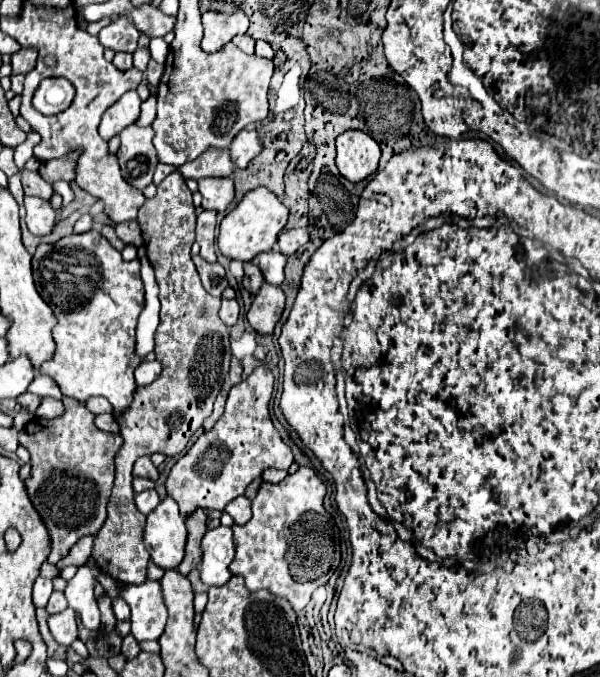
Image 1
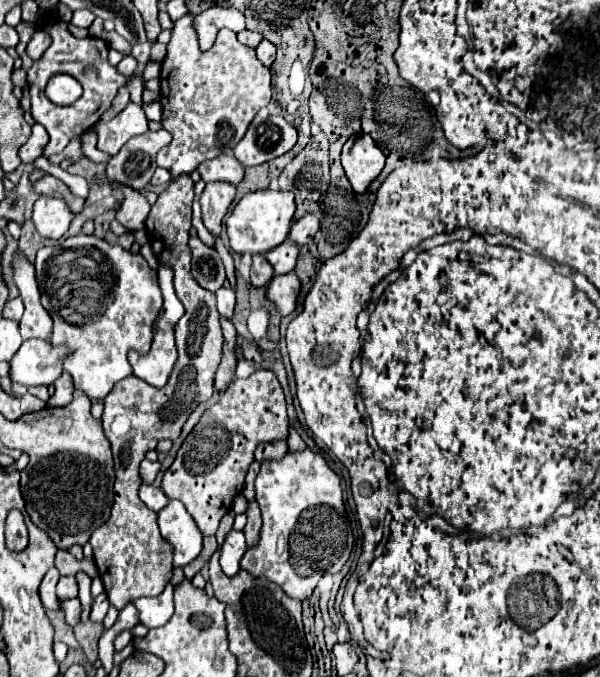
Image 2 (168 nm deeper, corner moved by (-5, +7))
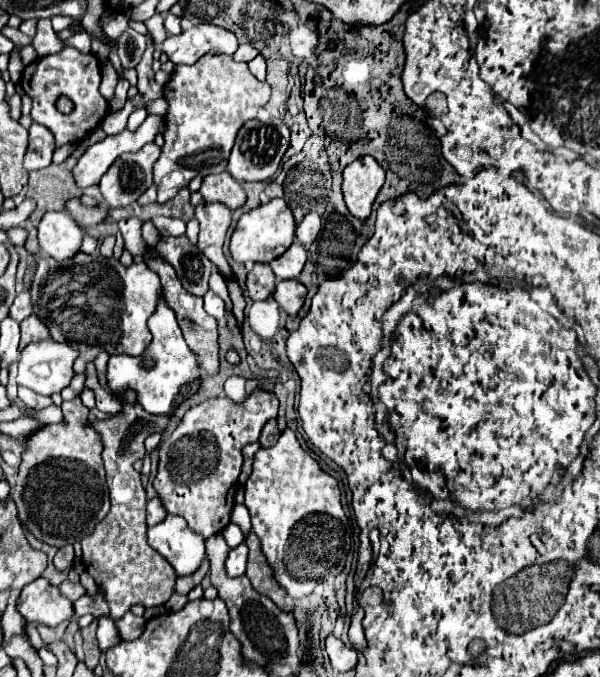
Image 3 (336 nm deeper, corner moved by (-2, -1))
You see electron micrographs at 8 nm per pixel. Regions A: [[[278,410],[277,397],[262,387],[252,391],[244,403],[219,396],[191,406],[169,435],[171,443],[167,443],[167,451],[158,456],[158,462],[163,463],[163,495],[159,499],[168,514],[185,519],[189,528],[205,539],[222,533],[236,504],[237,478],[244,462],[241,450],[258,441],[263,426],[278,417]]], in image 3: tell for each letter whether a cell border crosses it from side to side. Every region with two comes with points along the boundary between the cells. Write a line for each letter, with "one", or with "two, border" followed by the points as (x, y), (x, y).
A: one

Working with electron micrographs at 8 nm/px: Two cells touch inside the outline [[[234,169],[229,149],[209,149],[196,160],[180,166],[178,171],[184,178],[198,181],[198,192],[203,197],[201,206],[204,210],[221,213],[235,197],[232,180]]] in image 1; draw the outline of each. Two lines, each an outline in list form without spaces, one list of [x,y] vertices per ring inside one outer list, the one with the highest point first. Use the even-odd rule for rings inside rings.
[[[206,150],[201,157],[180,166],[178,171],[186,179],[202,181],[205,178],[230,178],[235,165],[230,158],[230,150]]]
[[[210,177],[198,181],[198,183],[198,192],[203,197],[201,206],[204,210],[214,210],[221,213],[233,202],[235,191],[232,177]]]

